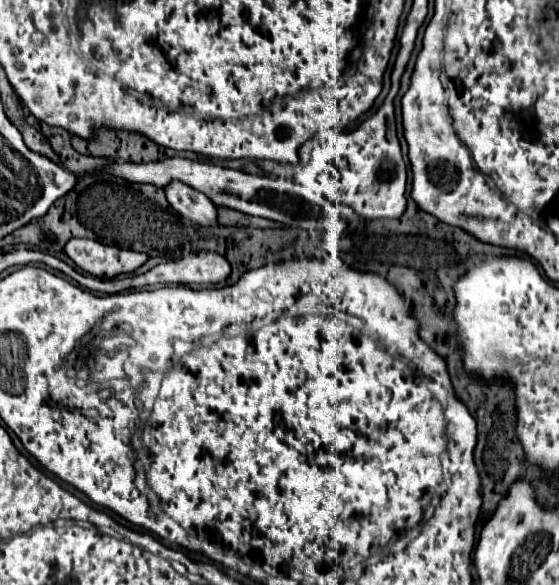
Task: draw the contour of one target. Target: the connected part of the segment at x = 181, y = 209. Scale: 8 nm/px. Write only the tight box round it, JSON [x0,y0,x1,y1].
[165,180,217,226]

